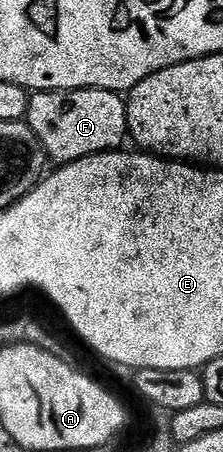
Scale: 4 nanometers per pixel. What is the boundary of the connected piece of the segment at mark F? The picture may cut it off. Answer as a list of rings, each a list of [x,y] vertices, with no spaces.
[[[99,88],[35,92],[30,98],[25,123],[36,134],[47,157],[58,166],[71,164],[92,154],[117,152],[125,145],[122,143],[127,143],[130,130],[125,99],[119,93]]]

